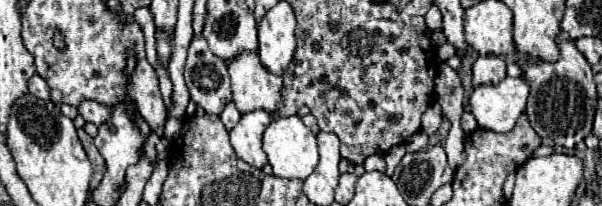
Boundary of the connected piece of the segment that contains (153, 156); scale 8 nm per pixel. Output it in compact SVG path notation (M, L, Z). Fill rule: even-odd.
M151 133L151 135L147 138L146 143L143 147L145 155L153 162L155 165L157 163L157 152L156 152L156 145L160 141L160 137L155 134Z

